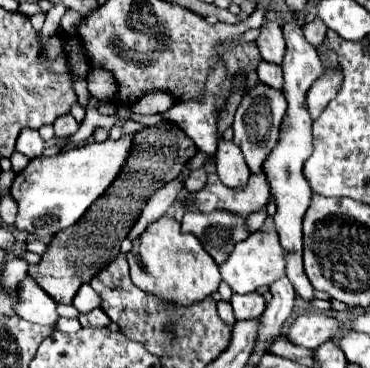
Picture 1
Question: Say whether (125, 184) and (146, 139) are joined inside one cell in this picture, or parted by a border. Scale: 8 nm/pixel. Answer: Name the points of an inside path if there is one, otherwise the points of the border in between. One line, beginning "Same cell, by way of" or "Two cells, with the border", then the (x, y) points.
Same cell, by way of (131, 176)

